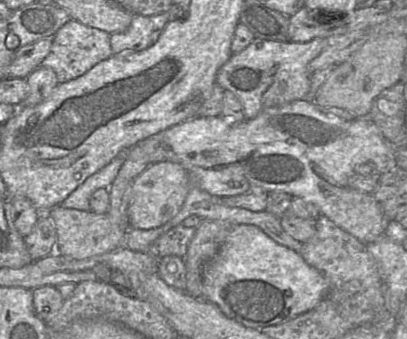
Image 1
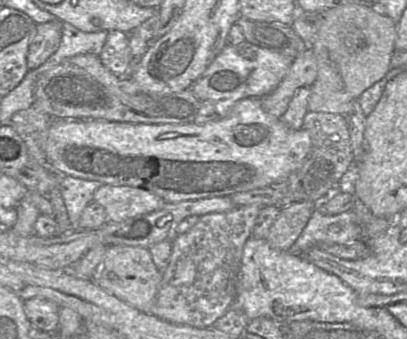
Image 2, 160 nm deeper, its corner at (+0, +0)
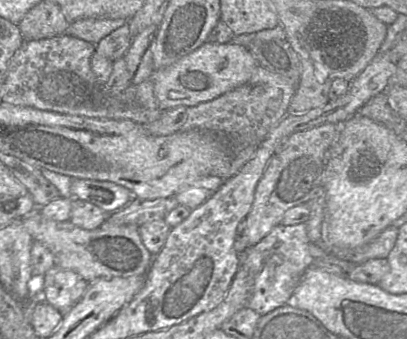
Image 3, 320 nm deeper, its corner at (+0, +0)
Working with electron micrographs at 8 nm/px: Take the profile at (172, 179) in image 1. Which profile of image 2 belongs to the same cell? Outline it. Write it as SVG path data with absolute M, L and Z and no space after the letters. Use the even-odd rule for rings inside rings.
M108 184L94 192L93 201L104 207L108 221L112 222L150 213L165 204L162 198L146 189Z

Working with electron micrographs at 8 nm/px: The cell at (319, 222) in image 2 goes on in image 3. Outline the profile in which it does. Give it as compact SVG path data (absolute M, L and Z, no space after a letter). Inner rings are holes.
M305 223L278 225L254 247L261 253L263 264L254 280L247 308L260 315L269 313L289 303L302 273L313 264L309 251L310 240Z

